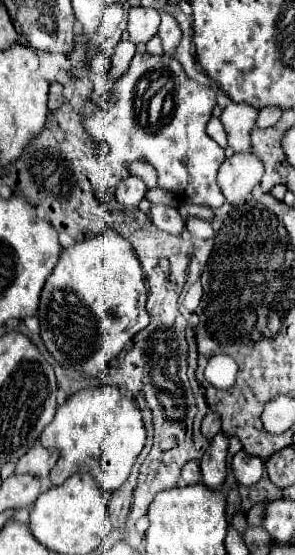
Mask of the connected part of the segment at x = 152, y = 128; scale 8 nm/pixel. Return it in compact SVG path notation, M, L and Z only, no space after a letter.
M136 53L128 71L114 81L110 101L100 107L94 99L86 99L80 109L84 129L110 149L104 157L102 185L114 189L130 175L130 163L146 159L158 173L158 187L186 203L222 207L226 199L216 183L216 173L224 161L224 149L206 133L214 107L214 91L194 83L176 59Z

